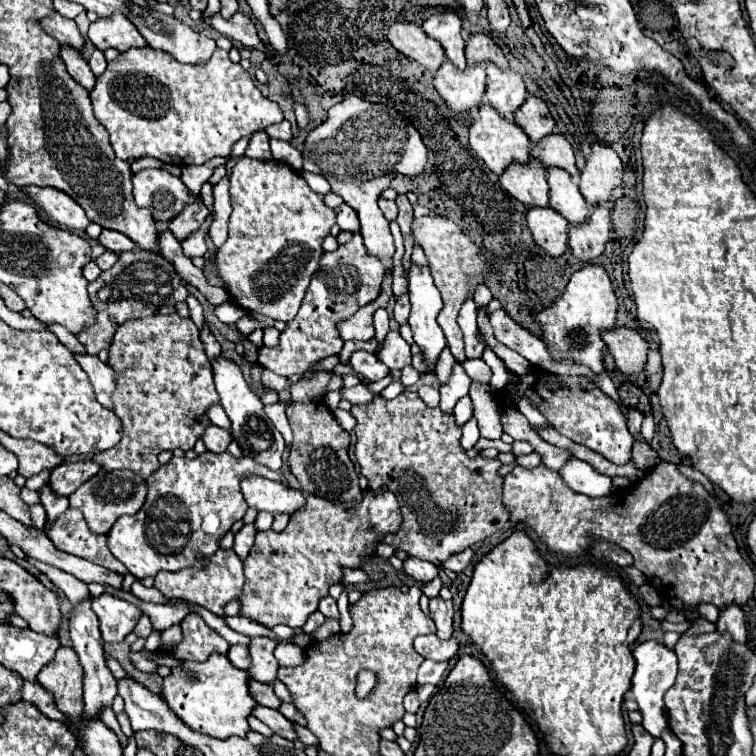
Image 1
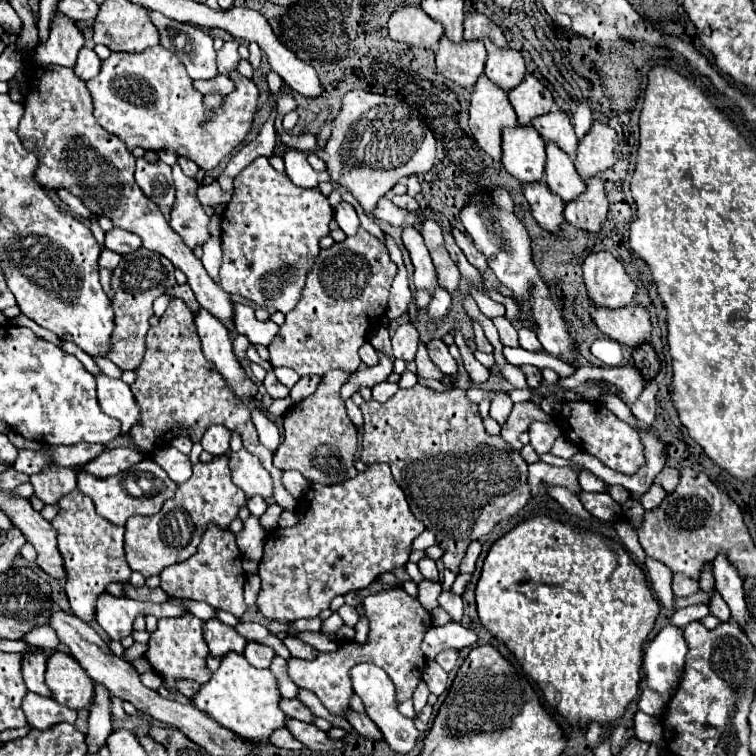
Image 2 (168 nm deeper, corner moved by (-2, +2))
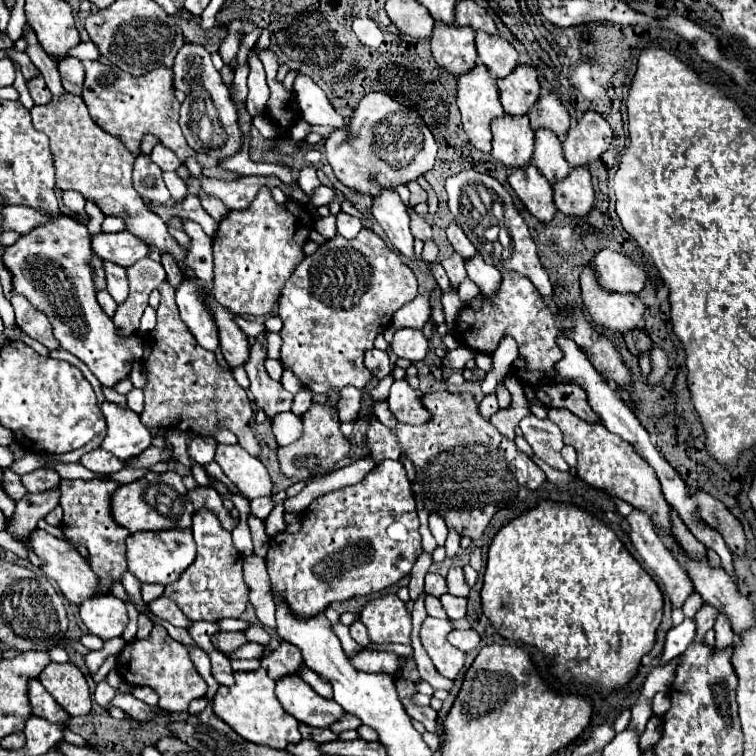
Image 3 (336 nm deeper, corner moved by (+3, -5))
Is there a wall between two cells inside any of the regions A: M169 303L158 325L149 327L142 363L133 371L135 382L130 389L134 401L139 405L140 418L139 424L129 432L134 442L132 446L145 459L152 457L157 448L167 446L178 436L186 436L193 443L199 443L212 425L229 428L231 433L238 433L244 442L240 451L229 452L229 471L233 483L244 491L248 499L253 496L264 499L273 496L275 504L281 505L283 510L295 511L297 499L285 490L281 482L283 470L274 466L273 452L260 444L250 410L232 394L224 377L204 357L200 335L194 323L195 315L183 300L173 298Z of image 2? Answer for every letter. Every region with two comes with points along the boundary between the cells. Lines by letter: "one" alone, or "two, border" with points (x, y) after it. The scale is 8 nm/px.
A: two, border (243, 448), (254, 454), (269, 473), (273, 483), (273, 495)

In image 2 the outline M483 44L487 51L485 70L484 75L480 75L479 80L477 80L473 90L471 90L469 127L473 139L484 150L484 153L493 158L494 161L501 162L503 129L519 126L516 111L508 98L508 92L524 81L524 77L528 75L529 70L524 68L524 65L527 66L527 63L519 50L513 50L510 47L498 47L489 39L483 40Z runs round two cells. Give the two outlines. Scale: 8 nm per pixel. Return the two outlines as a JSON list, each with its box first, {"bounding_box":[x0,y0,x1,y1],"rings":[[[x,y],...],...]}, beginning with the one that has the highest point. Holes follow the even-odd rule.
[{"bounding_box":[483,39,529,93],"rings":[[[489,39],[483,40],[483,44],[487,51],[484,75],[487,75],[488,80],[507,93],[516,88],[516,85],[520,85],[524,81],[524,77],[529,73],[529,70],[524,68],[524,65],[527,66],[527,63],[521,52],[510,47],[498,47]]]},{"bounding_box":[469,75,519,162],"rings":[[[480,75],[473,90],[469,106],[469,127],[473,139],[484,153],[496,162],[502,161],[502,132],[504,128],[519,126],[516,111],[508,98],[508,93],[488,80],[487,75]]]}]

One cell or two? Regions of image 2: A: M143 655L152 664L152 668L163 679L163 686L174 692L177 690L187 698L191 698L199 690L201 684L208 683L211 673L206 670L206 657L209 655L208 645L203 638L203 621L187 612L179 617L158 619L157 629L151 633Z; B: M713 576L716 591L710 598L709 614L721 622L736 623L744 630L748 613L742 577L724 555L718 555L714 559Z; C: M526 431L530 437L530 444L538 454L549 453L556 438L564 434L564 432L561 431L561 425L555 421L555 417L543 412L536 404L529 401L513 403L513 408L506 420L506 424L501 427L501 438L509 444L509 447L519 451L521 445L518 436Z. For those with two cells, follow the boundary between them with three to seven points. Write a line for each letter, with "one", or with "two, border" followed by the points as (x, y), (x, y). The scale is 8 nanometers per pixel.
A: two, border (200, 685), (193, 679), (181, 678), (174, 685), (176, 689)
B: two, border (717, 590), (728, 609), (729, 620)
C: two, border (555, 421), (546, 423), (536, 420), (526, 430)

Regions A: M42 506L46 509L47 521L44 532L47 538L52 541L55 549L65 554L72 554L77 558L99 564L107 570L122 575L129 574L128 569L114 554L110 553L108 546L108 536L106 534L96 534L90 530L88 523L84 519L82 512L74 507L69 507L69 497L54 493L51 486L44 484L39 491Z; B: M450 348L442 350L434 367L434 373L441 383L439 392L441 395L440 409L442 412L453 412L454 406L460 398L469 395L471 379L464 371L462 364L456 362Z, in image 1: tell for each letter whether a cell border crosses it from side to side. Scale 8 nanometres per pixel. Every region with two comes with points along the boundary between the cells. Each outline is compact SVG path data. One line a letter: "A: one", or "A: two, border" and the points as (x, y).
A: two, border (69, 507), (57, 517), (46, 527)
B: two, border (456, 362), (451, 368), (451, 373), (447, 380), (441, 384)

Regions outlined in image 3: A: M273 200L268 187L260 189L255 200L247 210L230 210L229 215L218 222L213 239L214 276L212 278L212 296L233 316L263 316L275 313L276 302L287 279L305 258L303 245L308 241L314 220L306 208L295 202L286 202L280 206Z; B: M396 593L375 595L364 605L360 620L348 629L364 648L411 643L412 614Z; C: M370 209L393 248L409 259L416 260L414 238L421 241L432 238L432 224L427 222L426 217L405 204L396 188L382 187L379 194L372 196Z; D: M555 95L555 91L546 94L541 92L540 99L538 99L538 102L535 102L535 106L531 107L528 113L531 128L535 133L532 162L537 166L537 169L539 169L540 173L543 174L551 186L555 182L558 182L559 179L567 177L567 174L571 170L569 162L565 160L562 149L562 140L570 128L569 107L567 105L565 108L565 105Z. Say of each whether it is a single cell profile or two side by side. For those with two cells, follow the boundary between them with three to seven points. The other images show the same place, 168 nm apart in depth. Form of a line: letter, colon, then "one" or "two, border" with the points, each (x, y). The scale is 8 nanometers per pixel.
A: one
B: two, border (360, 619), (367, 630), (370, 641), (375, 646)
C: two, border (408, 206), (409, 228), (413, 238)
D: two, border (534, 130), (544, 127), (552, 130), (562, 139)

